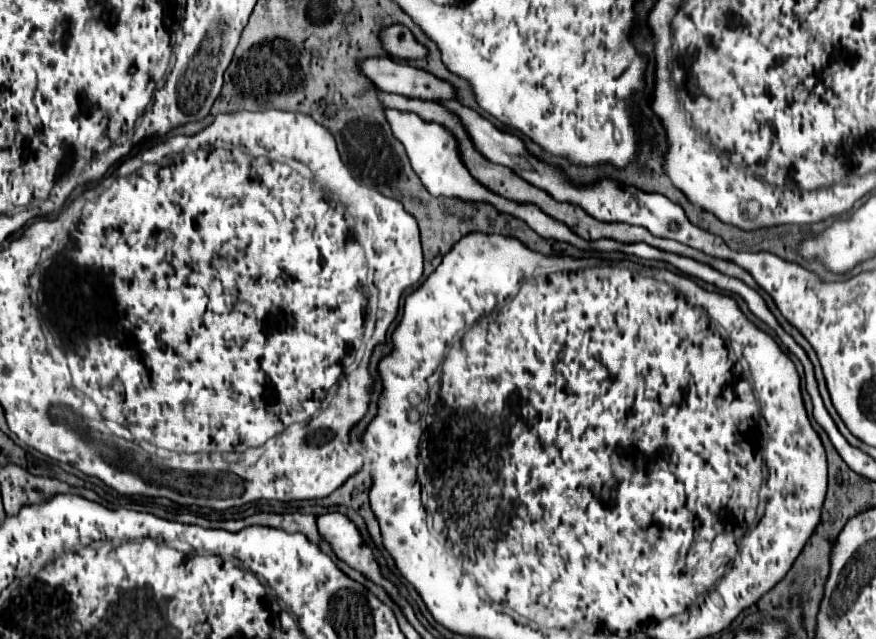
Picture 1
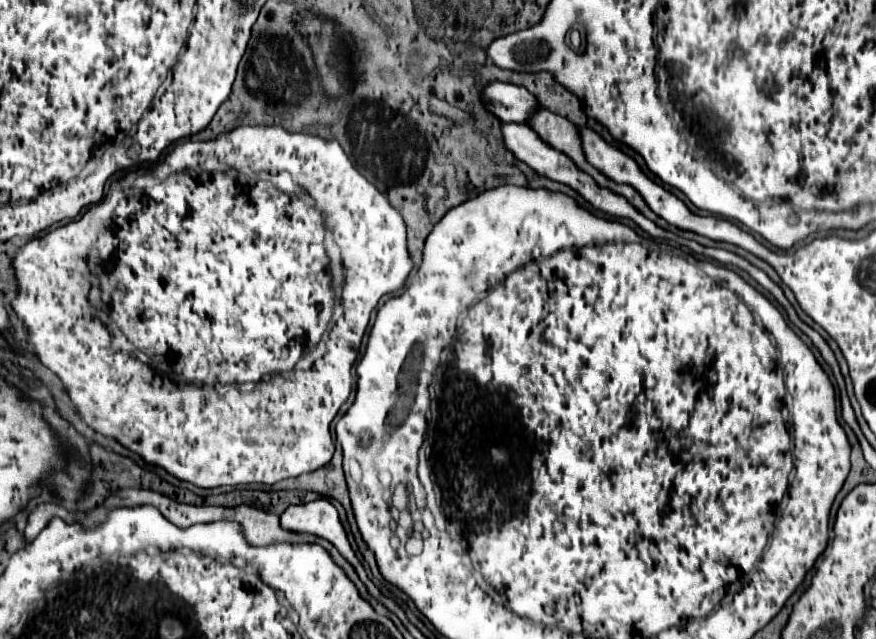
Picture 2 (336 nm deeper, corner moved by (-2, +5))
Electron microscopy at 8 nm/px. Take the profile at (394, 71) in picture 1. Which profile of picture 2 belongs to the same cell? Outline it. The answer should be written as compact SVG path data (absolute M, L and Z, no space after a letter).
M505 82L489 84L483 92L483 100L497 118L515 124L527 124L539 108L539 100L535 100L527 88Z

